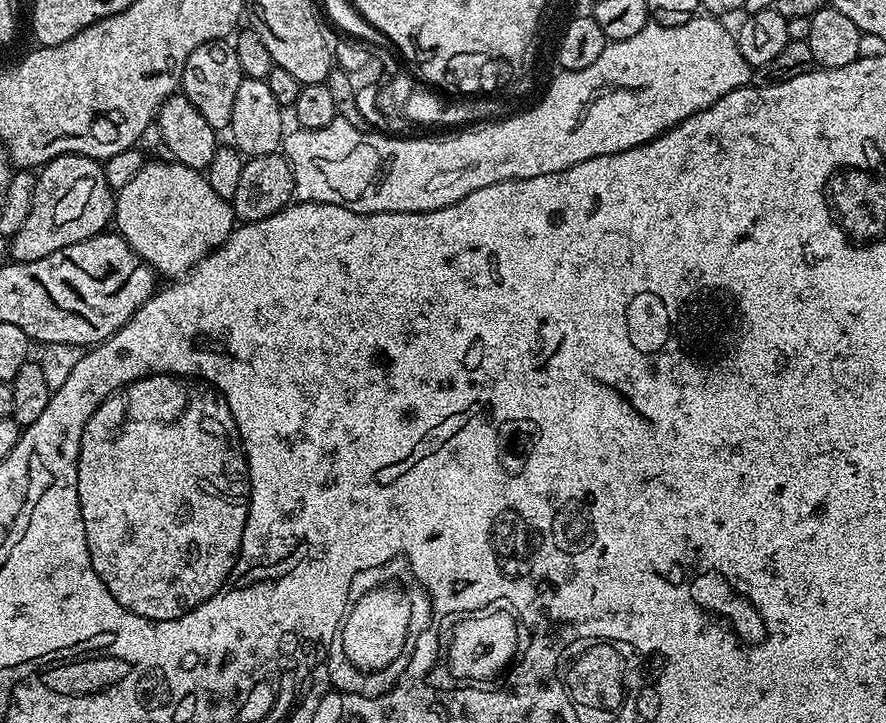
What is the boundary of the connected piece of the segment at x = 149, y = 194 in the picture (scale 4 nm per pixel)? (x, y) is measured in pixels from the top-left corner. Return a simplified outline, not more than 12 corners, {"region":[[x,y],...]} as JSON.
{"region":[[149,159],[116,193],[114,228],[183,278],[234,231],[201,169]]}

